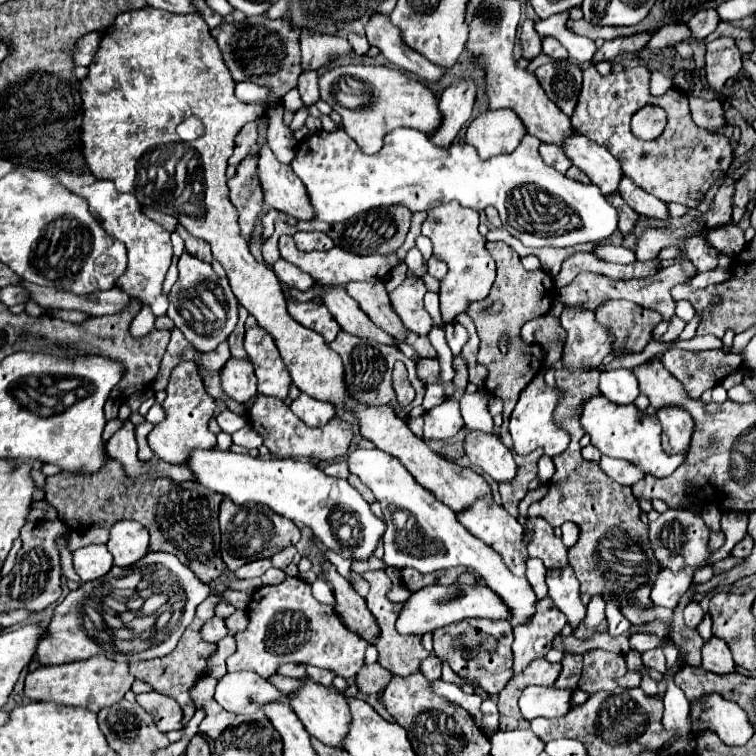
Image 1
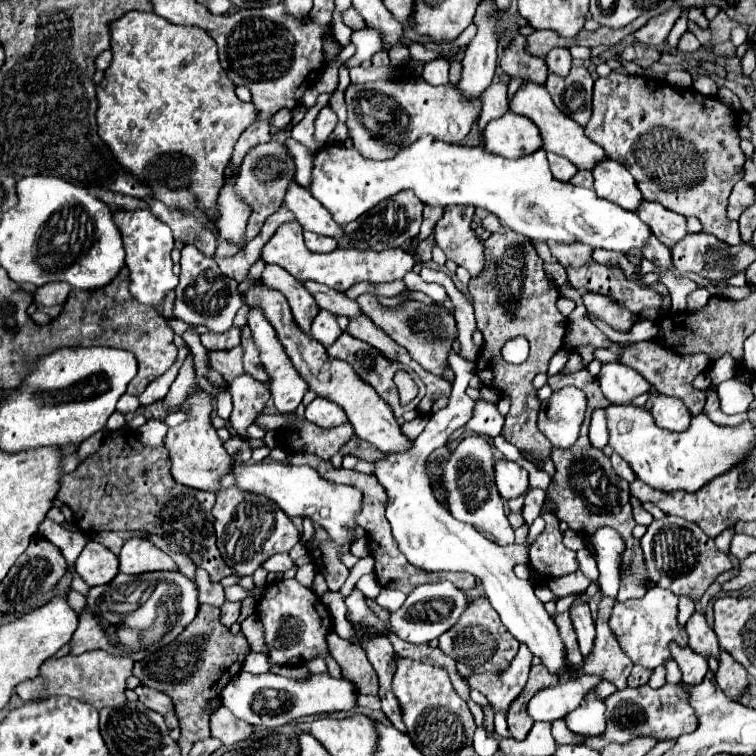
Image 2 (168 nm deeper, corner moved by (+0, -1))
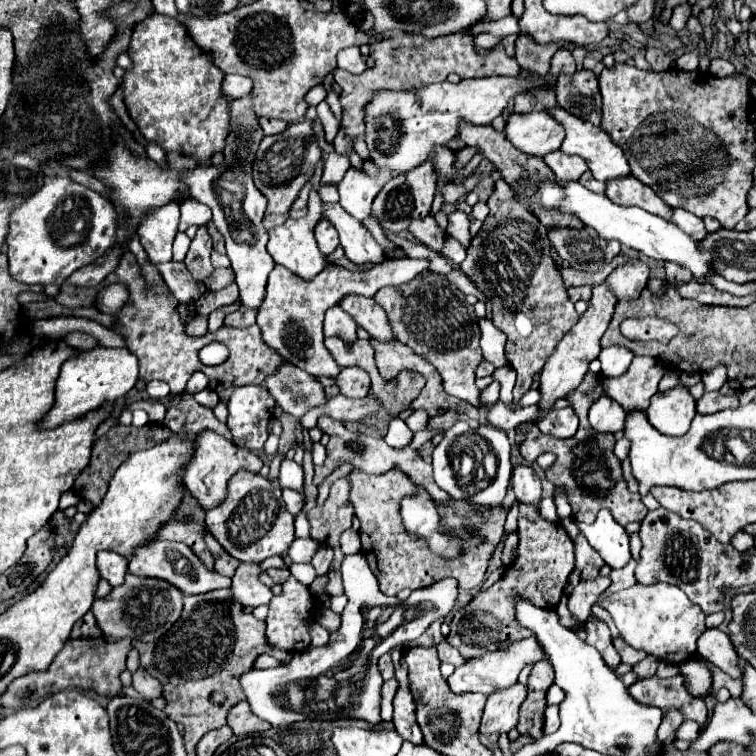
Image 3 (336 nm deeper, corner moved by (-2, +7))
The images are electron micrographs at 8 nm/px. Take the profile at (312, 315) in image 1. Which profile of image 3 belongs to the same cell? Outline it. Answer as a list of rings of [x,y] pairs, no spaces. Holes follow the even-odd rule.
[[[340,306],[328,308],[326,310],[326,318],[324,318],[324,336],[338,336],[346,342],[356,340],[356,322],[342,312]]]

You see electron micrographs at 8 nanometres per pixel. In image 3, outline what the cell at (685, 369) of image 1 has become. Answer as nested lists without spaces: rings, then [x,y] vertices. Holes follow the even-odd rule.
[[[704,394],[696,402],[696,408],[700,414],[712,414],[718,410],[735,409],[736,406],[739,406],[738,398],[722,398],[720,394]]]

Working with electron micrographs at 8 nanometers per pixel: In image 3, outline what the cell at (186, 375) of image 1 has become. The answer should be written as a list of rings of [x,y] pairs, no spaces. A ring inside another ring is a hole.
[[[202,430],[200,434],[196,434],[194,444],[196,444],[194,456],[190,456],[190,464],[186,464],[184,468],[182,482],[190,490],[190,494],[198,500],[198,504],[202,504],[204,510],[216,508],[226,498],[226,484],[238,470],[258,472],[262,468],[262,460],[258,458],[258,454],[238,448],[236,444],[232,444],[214,430]]]

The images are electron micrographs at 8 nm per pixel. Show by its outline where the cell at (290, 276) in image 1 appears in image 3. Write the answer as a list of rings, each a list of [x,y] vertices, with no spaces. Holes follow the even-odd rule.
[[[344,296],[338,306],[348,312],[358,326],[362,326],[370,336],[378,340],[392,340],[394,334],[390,330],[386,312],[374,302],[374,298],[364,296]]]

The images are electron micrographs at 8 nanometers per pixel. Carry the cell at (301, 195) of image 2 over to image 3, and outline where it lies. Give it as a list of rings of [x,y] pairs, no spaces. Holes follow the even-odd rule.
[[[322,202],[322,218],[330,220],[330,224],[338,230],[340,234],[340,246],[346,252],[346,258],[364,264],[380,264],[384,262],[384,250],[376,244],[372,234],[358,222],[354,216],[350,216],[340,204],[326,204]]]

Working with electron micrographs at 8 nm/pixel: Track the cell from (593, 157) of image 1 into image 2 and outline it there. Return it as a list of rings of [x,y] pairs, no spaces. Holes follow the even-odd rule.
[[[606,160],[604,164],[598,164],[592,174],[598,198],[610,200],[632,212],[640,208],[644,198],[636,186],[636,180],[622,164],[618,164],[616,160]]]

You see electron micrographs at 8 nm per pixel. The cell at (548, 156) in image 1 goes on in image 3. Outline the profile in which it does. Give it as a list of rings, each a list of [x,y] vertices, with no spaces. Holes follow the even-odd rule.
[[[562,150],[546,154],[544,162],[550,166],[558,180],[578,180],[582,172],[588,170],[586,162],[580,156],[566,156]]]

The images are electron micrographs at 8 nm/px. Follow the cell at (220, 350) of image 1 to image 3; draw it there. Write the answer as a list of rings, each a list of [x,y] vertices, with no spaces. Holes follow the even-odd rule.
[[[240,306],[236,312],[232,312],[232,314],[226,316],[224,326],[230,326],[230,328],[248,328],[254,322],[256,322],[256,312],[252,308]]]

